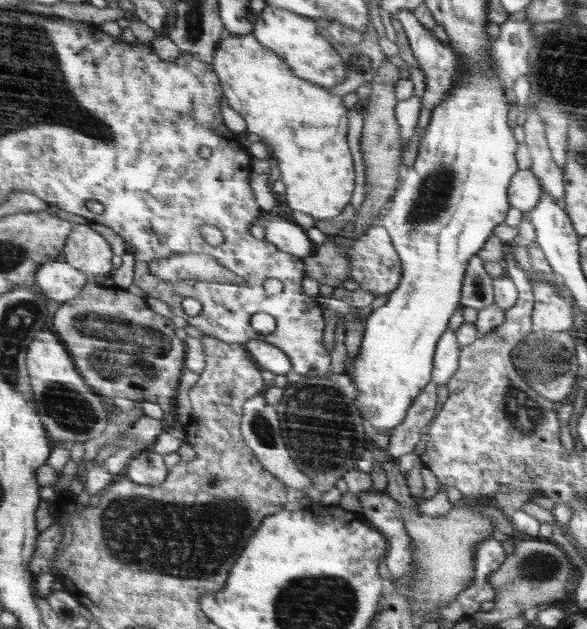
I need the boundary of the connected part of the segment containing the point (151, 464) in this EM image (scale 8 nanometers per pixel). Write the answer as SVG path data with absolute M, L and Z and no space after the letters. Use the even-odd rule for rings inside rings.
M150 448L129 460L126 465L127 478L141 485L161 485L168 473L164 458Z

